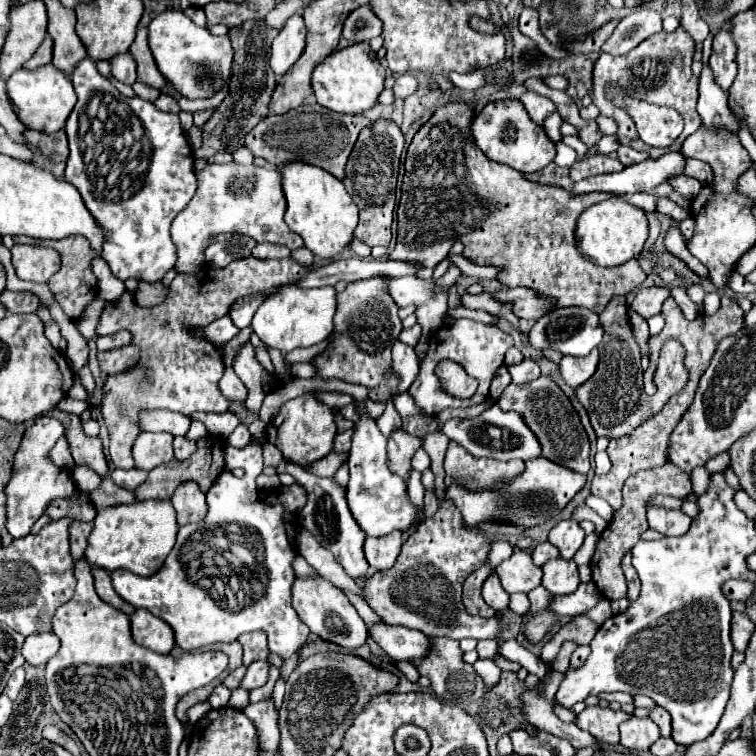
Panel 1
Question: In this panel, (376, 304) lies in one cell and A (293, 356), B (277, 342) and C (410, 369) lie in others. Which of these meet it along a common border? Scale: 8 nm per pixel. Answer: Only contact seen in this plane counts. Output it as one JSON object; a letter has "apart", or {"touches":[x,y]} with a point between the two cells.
{"A":{"touches":[323,351]},"B":{"touches":[334,315]},"C":{"touches":[392,366]}}

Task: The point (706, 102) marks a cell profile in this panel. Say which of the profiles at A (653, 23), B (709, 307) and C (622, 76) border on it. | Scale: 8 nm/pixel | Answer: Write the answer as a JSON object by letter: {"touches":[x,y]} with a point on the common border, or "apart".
{"A":"apart","B":"apart","C":{"touches":[697,102]}}

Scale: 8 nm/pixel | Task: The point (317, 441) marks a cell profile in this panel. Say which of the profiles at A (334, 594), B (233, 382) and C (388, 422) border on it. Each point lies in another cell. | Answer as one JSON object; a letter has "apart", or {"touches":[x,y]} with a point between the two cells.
{"A":"apart","B":"apart","C":"apart"}

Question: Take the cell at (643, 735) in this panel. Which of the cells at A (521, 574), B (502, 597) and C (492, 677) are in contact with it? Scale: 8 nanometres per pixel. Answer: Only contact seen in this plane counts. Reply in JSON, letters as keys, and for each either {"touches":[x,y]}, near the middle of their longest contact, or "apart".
{"A":"apart","B":"apart","C":"apart"}

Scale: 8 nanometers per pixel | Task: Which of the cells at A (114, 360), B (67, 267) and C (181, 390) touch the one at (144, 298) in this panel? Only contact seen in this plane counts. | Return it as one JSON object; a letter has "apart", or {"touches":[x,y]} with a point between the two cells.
{"A":"apart","B":"apart","C":{"touches":[149,306]}}

